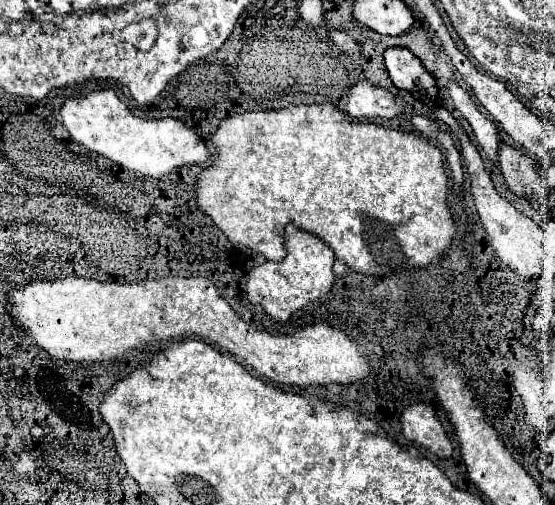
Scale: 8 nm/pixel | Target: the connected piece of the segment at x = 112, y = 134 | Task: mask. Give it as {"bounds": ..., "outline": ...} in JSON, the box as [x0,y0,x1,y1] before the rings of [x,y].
{"bounds":[61,89,211,177],"outline":[[[111,89],[93,91],[83,97],[65,99],[61,109],[61,123],[71,133],[71,139],[89,151],[97,151],[107,159],[119,163],[121,167],[149,175],[161,177],[173,171],[179,171],[183,165],[197,165],[211,159],[205,141],[199,137],[195,129],[189,129],[177,119],[155,119],[145,121],[135,115],[119,101],[119,97]]]}

